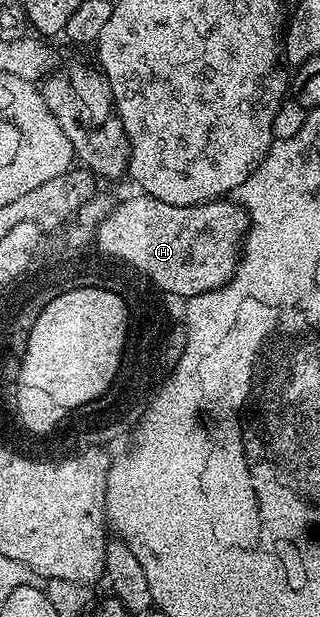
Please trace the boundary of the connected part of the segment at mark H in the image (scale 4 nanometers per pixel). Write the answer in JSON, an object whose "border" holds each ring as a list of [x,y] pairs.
{"border":[[[136,192],[136,195],[125,197],[124,200],[128,206],[120,206],[116,209],[116,214],[106,216],[100,221],[99,226],[95,231],[99,235],[99,240],[103,245],[104,250],[110,251],[112,254],[122,254],[124,258],[128,258],[128,262],[136,263],[140,266],[140,270],[147,271],[151,278],[157,278],[159,282],[171,282],[173,284],[191,284],[193,282],[203,281],[209,278],[211,281],[217,282],[220,278],[224,278],[228,274],[228,270],[232,270],[232,259],[239,258],[242,253],[242,243],[244,236],[248,232],[248,216],[243,206],[237,204],[232,200],[217,200],[215,202],[203,202],[197,206],[160,206],[162,200],[152,198],[149,194],[143,192]]]}

